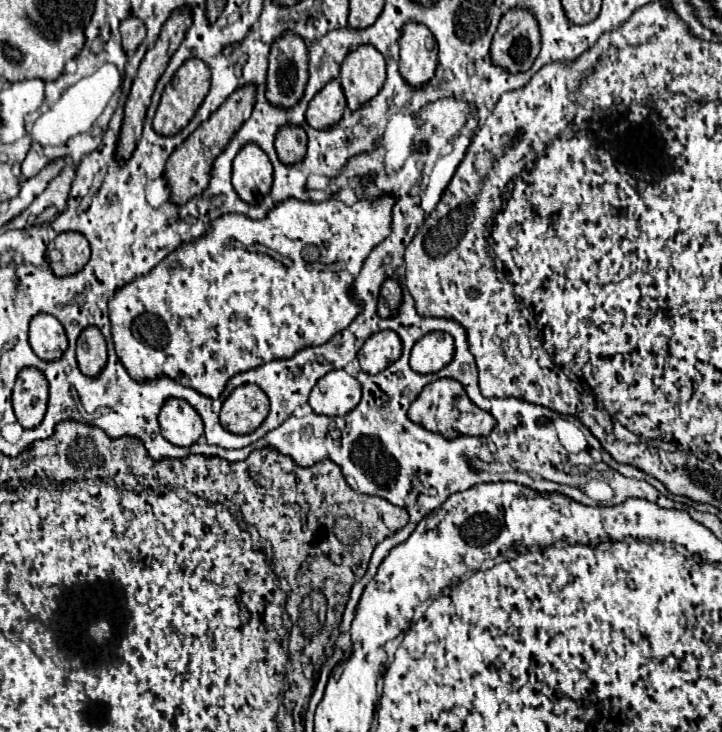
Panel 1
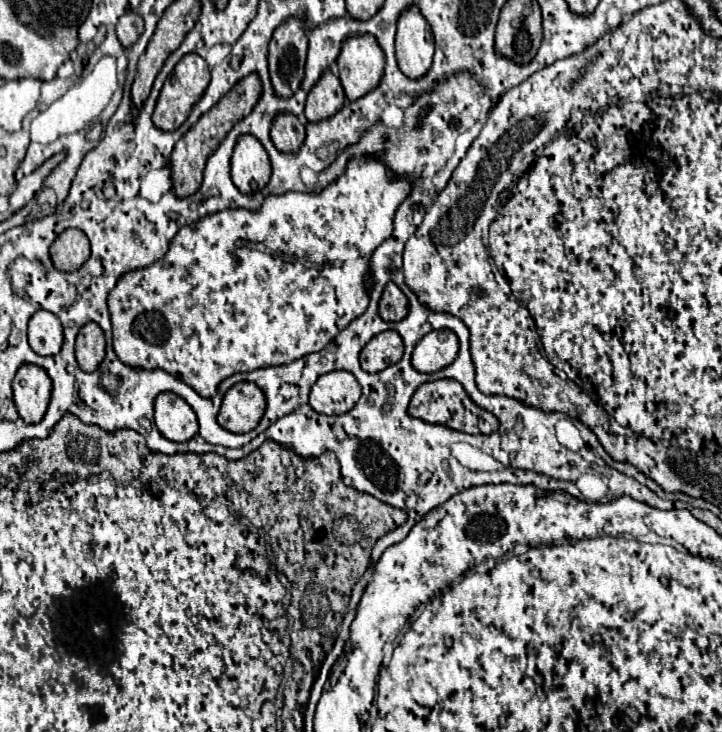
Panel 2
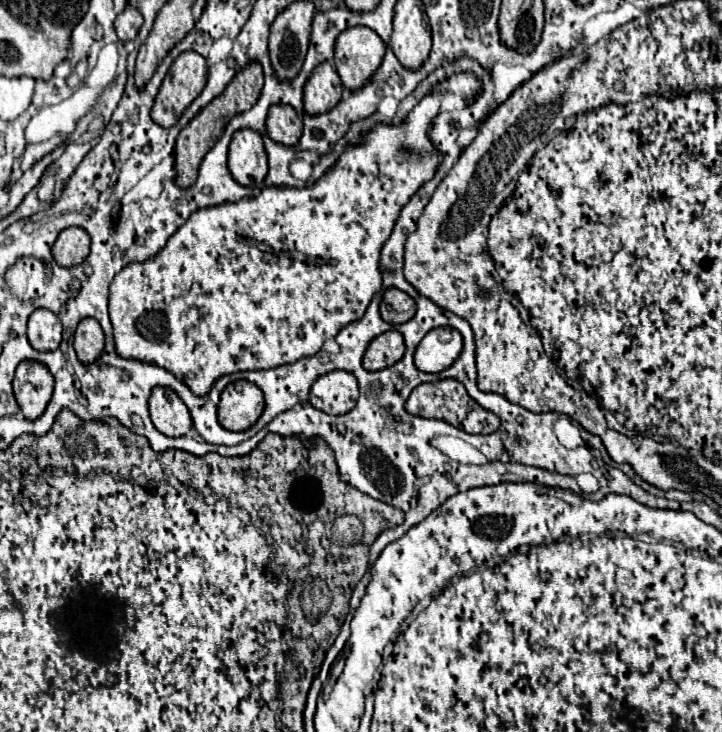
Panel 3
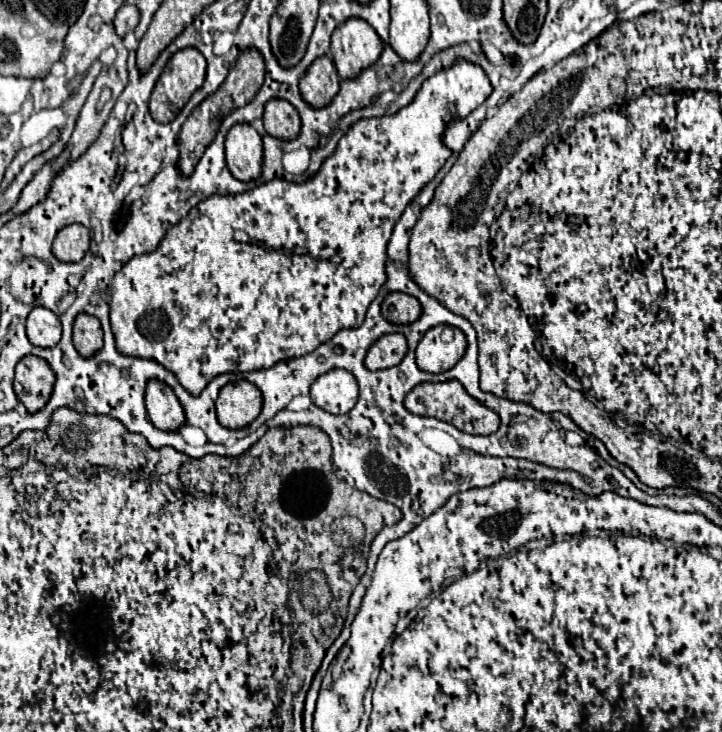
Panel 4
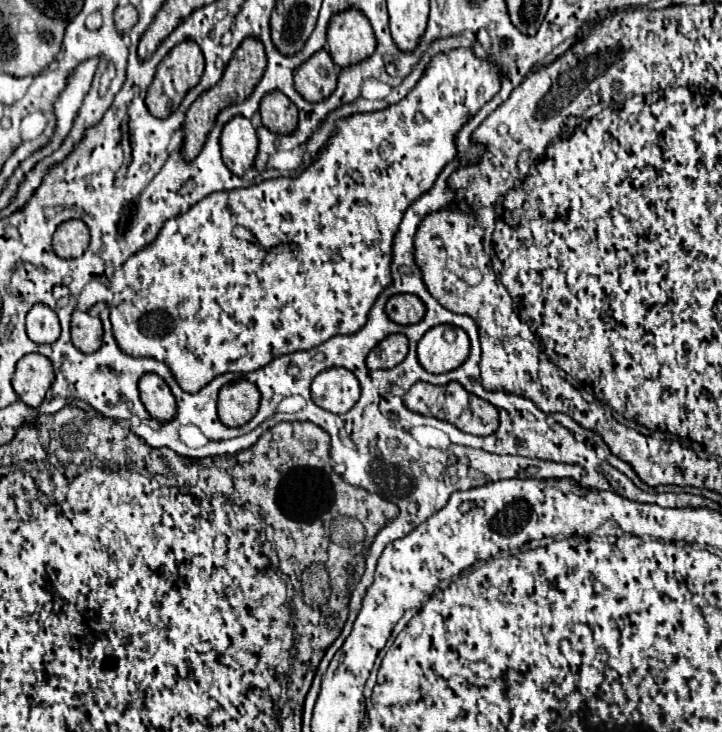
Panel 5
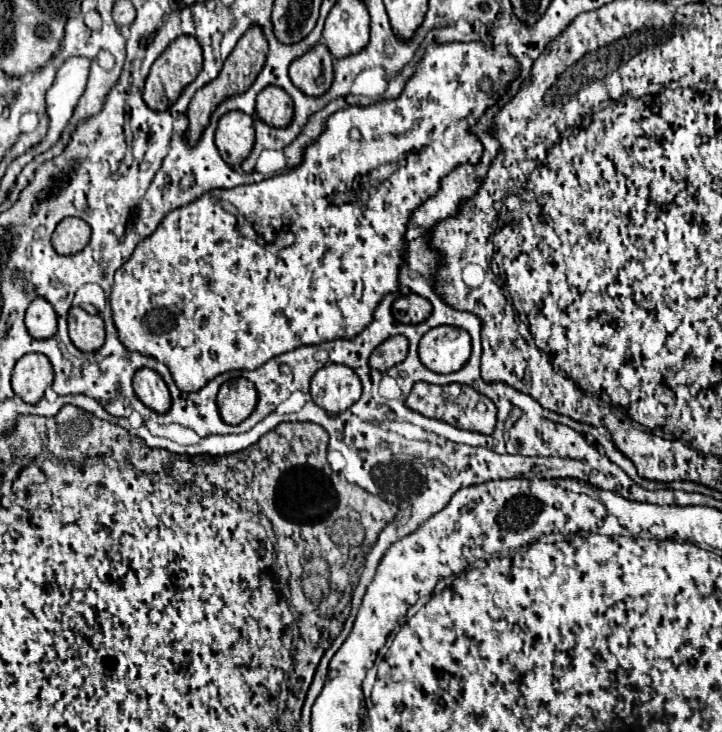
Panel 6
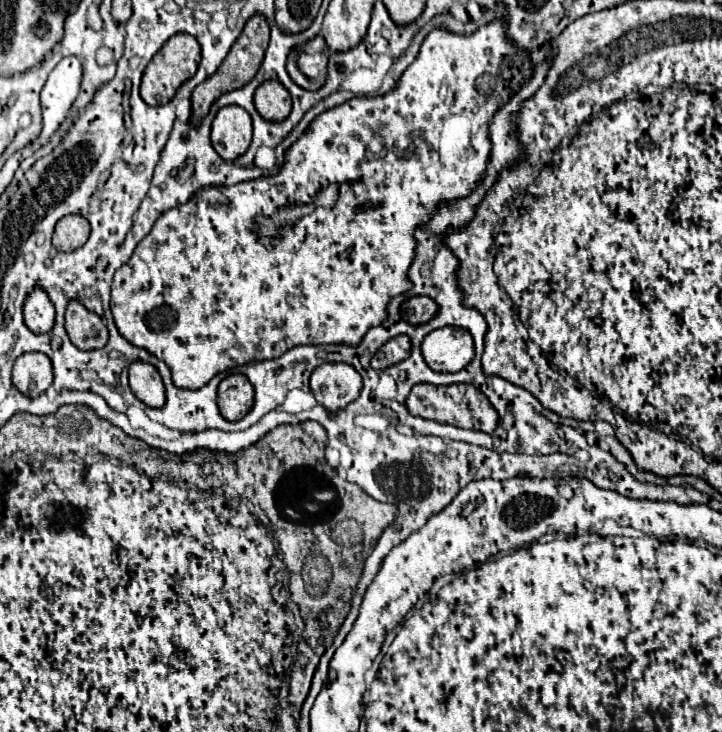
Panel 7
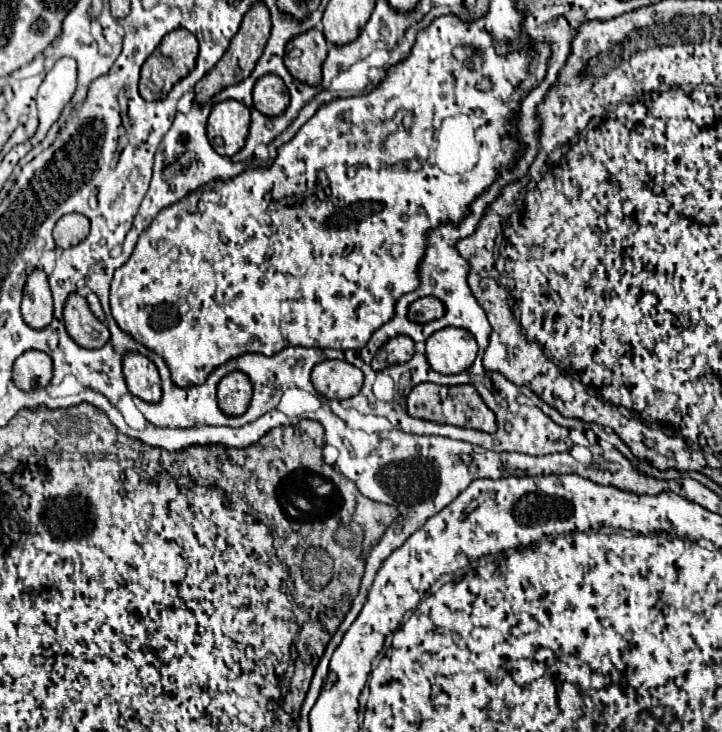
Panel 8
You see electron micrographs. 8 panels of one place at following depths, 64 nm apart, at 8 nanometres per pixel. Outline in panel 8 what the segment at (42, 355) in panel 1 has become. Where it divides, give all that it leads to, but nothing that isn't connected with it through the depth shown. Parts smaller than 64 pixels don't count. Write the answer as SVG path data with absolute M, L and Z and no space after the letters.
M42 270L32 272L26 286L24 286L22 318L34 330L46 328L54 318L52 294L50 294L50 288L48 288L46 274Z

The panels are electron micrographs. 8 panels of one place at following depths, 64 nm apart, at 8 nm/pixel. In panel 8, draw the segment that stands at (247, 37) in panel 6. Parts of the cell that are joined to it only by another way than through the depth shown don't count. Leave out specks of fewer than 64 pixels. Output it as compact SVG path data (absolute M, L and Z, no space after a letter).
M254 4L250 8L250 12L244 16L242 26L238 30L238 34L232 38L232 44L228 48L228 52L222 56L220 64L216 64L216 68L212 68L212 72L208 72L208 76L204 76L196 86L194 86L194 94L196 94L196 104L204 106L206 102L212 100L214 94L218 94L220 90L242 82L244 78L248 78L252 74L252 70L256 68L258 58L264 52L264 46L270 38L270 12L268 8L264 8L264 4Z

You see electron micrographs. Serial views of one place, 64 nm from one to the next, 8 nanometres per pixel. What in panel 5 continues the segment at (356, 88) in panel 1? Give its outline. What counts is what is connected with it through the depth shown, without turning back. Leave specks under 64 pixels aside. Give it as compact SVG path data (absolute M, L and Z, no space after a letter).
M346 10L332 16L326 44L332 60L340 68L358 64L376 52L374 30L368 18L358 10Z

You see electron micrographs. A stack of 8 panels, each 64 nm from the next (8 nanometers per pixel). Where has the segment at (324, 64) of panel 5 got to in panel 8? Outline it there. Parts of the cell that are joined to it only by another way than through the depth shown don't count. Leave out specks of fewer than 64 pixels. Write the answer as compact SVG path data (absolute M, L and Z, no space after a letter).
M316 28L294 38L286 46L284 64L286 70L308 86L318 86L322 82L322 64L328 54L328 42Z

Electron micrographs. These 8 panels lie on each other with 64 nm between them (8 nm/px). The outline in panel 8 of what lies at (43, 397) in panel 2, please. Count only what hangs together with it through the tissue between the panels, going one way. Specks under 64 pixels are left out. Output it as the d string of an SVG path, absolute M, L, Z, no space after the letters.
M40 350L24 352L14 362L12 380L24 392L48 386L52 380L52 358Z

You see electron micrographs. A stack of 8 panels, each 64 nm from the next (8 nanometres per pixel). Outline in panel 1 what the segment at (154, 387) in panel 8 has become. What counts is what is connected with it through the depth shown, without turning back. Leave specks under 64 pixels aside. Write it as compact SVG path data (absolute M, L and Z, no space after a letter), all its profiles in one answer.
M168 400L160 410L158 422L162 436L176 446L192 446L204 436L204 422L186 400Z

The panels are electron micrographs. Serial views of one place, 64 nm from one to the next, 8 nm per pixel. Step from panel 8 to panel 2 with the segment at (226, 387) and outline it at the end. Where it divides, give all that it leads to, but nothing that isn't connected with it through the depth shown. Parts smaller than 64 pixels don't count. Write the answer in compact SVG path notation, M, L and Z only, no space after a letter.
M252 382L234 384L220 406L218 424L230 432L244 434L258 426L266 412L264 392Z

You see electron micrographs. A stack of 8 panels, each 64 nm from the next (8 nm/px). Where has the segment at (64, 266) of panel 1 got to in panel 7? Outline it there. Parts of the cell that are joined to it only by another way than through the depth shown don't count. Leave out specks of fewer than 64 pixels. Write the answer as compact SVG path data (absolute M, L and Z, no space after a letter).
M64 216L54 230L52 244L60 252L72 252L80 248L90 236L90 224L82 216Z

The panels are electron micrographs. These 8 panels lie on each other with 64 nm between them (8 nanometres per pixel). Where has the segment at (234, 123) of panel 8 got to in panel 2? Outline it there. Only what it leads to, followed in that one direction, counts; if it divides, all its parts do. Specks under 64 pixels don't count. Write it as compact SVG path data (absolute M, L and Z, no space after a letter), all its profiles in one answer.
M242 136L232 154L232 182L242 194L254 194L270 182L270 160L254 136Z

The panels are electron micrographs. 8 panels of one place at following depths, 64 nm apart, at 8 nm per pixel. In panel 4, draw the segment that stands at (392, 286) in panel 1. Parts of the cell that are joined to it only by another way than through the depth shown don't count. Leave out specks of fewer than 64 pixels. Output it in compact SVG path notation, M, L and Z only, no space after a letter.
M390 292L382 302L382 316L392 324L410 324L420 316L420 302L404 292Z

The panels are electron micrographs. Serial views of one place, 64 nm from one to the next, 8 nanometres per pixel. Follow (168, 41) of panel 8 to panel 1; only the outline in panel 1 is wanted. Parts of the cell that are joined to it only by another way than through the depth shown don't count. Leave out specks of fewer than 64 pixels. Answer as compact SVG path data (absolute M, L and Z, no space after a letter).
M198 58L186 60L162 92L162 100L160 100L156 116L154 116L154 130L162 136L176 136L192 120L192 116L196 114L196 110L200 108L200 104L204 102L208 92L210 92L210 70L208 70L208 66Z

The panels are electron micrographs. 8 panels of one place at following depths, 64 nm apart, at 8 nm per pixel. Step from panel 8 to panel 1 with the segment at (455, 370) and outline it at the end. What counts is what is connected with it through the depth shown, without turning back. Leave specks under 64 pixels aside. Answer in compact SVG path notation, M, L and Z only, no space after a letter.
M430 332L420 338L410 354L410 368L418 374L442 370L454 356L454 340L444 332Z

